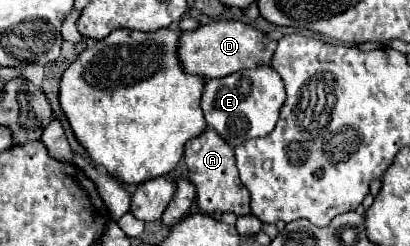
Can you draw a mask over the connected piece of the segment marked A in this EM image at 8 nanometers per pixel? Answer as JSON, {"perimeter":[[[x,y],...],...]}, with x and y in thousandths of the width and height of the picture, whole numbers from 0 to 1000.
{"perimeter":[[[505,524],[476,565],[461,565],[451,589],[451,663],[461,687],[461,728],[480,768],[480,833],[495,866],[520,874],[520,866],[544,866],[563,858],[573,874],[602,874],[607,858],[607,776],[602,760],[583,736],[578,711],[578,671],[573,671],[573,614],[568,598],[534,557],[520,524]]]}

